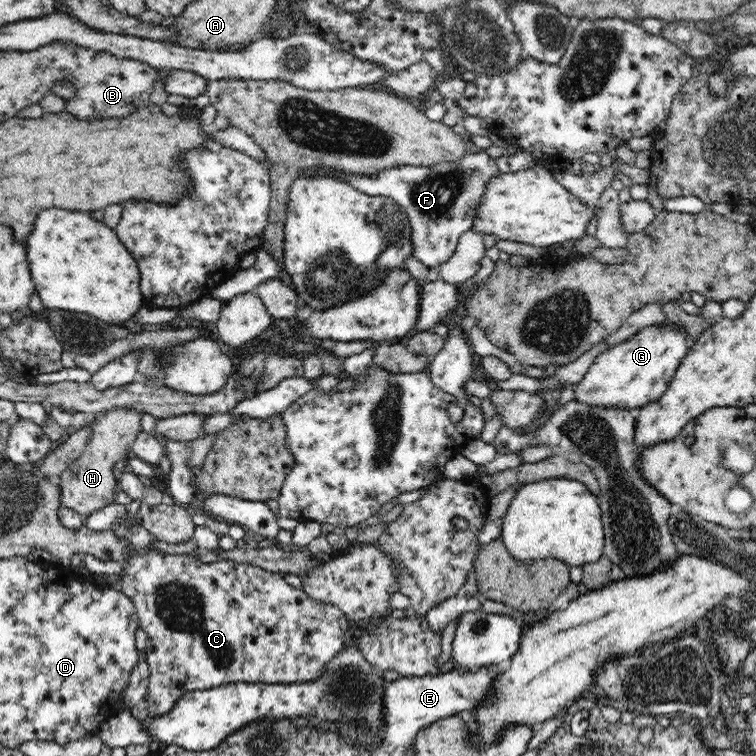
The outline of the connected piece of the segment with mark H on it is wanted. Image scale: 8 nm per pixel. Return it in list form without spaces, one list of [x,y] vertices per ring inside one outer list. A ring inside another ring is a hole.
[[[112,407],[107,411],[89,416],[91,435],[82,456],[74,460],[62,474],[59,474],[60,503],[82,516],[90,516],[94,510],[114,503],[112,496],[118,489],[115,464],[126,459],[132,441],[141,433],[142,415],[138,409]]]

